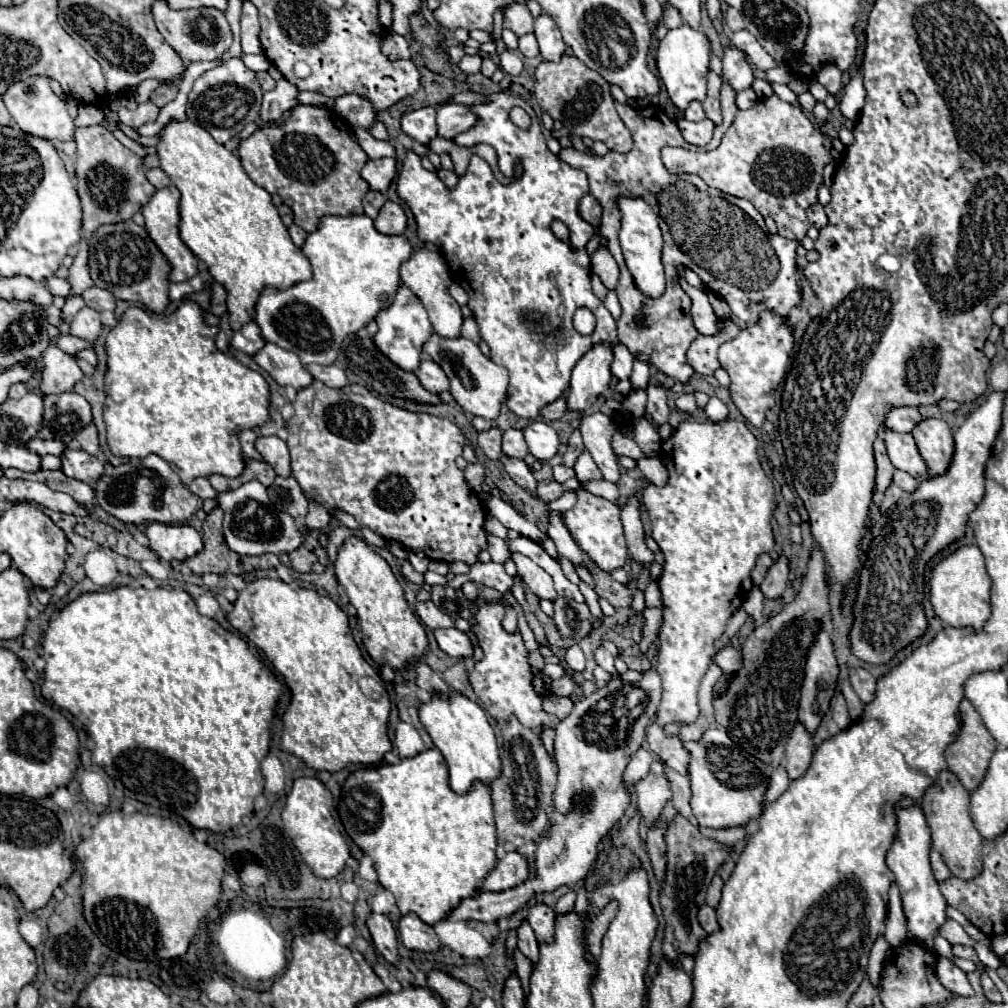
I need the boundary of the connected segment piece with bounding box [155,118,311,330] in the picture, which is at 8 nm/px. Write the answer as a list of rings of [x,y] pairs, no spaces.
[[[171,118],[159,130],[159,142],[155,144],[159,156],[159,168],[181,192],[179,200],[179,236],[183,244],[207,264],[209,274],[227,290],[227,314],[233,330],[253,320],[253,308],[261,290],[269,284],[275,288],[289,288],[297,282],[311,278],[311,264],[301,250],[291,242],[285,224],[279,218],[277,208],[271,202],[271,194],[257,186],[243,170],[239,158],[229,152],[223,144],[217,144],[207,130],[193,124],[191,120]]]

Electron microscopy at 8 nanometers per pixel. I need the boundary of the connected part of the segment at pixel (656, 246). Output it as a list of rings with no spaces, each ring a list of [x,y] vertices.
[[[621,194],[617,196],[617,208],[621,212],[621,230],[619,230],[619,244],[627,262],[627,268],[631,270],[631,276],[635,284],[639,284],[639,290],[649,298],[659,298],[665,292],[665,272],[661,262],[661,248],[663,248],[663,236],[657,224],[657,216],[653,214],[651,206],[637,196]]]

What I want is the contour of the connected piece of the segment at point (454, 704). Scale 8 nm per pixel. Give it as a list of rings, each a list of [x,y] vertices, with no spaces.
[[[435,690],[431,700],[419,706],[419,718],[433,744],[443,754],[451,776],[451,788],[457,794],[465,794],[475,780],[491,784],[501,774],[499,748],[495,742],[493,728],[489,726],[483,708],[479,708],[467,696],[463,696],[461,692]]]

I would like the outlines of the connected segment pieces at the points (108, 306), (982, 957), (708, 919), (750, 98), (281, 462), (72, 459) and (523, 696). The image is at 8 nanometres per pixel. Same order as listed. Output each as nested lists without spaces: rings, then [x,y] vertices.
[[[97,286],[85,290],[85,294],[81,294],[85,304],[97,312],[103,312],[103,310],[115,310],[115,298],[107,292],[107,290],[101,290]]]
[[[947,908],[947,916],[949,918],[953,918],[953,920],[957,920],[963,928],[965,928],[965,932],[971,936],[971,938],[975,938],[975,950],[977,950],[977,956],[979,956],[979,962],[983,964],[983,966],[987,966],[987,968],[991,968],[991,970],[997,970],[999,966],[1001,966],[1001,960],[987,948],[987,942],[989,942],[989,938],[979,930],[979,928],[975,928],[959,910],[955,910],[955,908]]]
[[[703,904],[703,906],[701,906],[701,910],[697,912],[697,920],[701,922],[701,926],[703,926],[703,930],[705,930],[705,932],[715,932],[715,930],[719,930],[715,910],[713,910],[711,906],[707,906],[707,904]]]
[[[749,87],[748,89],[737,93],[736,95],[736,105],[739,109],[749,109],[755,102],[758,101],[758,97],[754,90]]]
[[[259,436],[255,440],[255,448],[263,456],[263,460],[269,466],[273,466],[273,470],[279,476],[283,476],[283,478],[291,476],[291,468],[289,468],[289,448],[287,448],[287,444],[281,438],[277,438],[277,436]]]
[[[65,448],[61,454],[61,472],[93,486],[103,474],[103,460],[87,454],[85,450]]]
[[[499,600],[485,602],[475,612],[473,634],[477,636],[479,646],[483,650],[483,660],[479,660],[473,668],[473,672],[469,672],[469,682],[471,682],[477,698],[483,702],[485,710],[495,720],[515,714],[523,726],[529,726],[537,734],[541,734],[545,728],[555,728],[559,724],[559,718],[543,712],[541,696],[537,696],[531,686],[533,676],[529,672],[527,650],[523,646],[523,638],[519,632],[511,634],[511,632],[503,630],[503,624],[501,624],[503,618],[505,618],[505,606]]]

